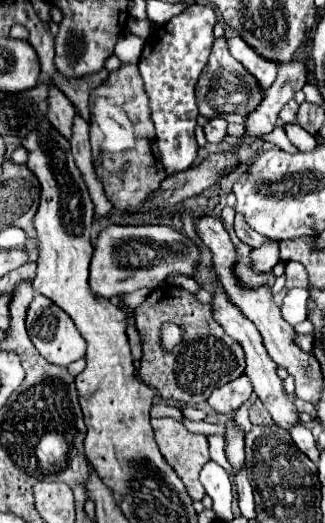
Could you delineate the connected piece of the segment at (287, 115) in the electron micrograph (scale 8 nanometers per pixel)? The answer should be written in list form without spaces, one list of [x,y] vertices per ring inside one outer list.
[[[291,100],[287,106],[283,106],[279,118],[287,124],[297,124],[297,110],[299,110],[299,104],[295,100]]]

